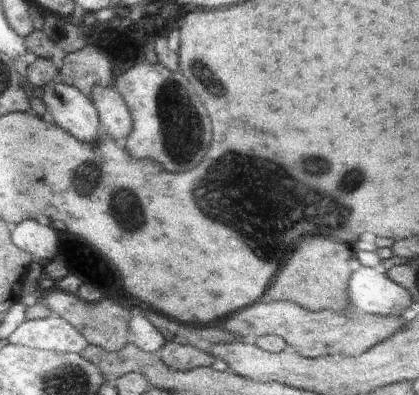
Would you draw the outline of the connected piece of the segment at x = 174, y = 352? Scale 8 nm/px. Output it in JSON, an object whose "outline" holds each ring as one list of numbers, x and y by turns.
{"outline":[[172,342,159,348,155,355,158,359,162,359,166,366,179,371,189,371,196,367,211,367,216,361,216,358,206,351,190,345,172,344]]}

